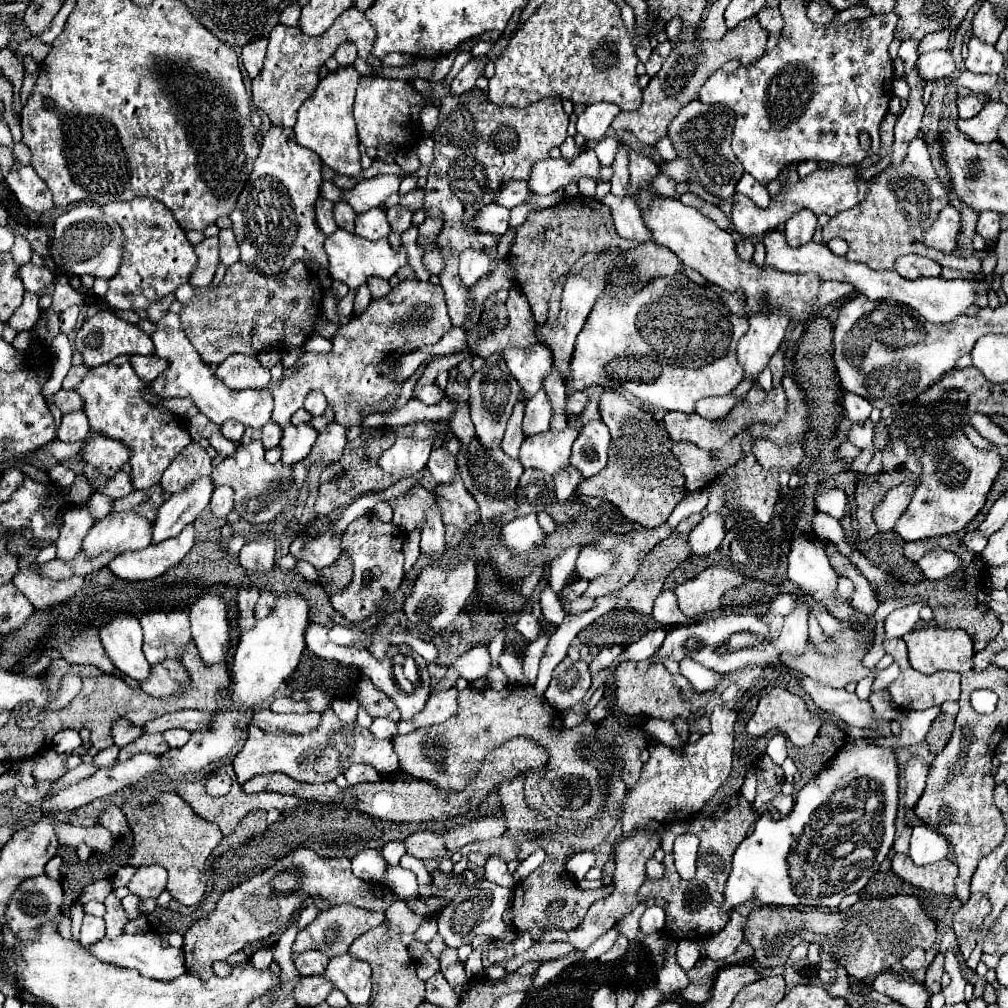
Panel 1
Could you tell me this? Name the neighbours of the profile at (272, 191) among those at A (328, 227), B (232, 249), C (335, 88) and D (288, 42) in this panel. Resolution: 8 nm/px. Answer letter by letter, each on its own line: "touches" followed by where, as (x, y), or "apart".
A: touches (316, 219)
B: touches (236, 242)
C: touches (307, 147)
D: touches (281, 126)

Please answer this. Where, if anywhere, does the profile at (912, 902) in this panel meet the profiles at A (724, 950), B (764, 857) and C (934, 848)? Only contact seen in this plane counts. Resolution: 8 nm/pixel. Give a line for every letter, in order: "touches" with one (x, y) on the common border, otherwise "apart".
A: touches (743, 929)
B: touches (782, 905)
C: apart

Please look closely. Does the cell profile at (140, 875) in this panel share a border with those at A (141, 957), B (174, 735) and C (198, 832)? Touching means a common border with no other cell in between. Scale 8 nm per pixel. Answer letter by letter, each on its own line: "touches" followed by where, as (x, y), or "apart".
A: apart
B: apart
C: touches (160, 866)

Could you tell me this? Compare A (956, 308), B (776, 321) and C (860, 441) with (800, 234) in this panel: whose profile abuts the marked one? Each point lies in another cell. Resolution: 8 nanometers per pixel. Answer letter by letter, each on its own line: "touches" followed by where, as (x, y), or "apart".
A: touches (794, 246)
B: apart
C: apart

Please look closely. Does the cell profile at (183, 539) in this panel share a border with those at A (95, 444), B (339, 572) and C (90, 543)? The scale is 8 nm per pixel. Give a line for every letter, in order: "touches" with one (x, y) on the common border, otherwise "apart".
A: apart
B: apart
C: touches (133, 551)

